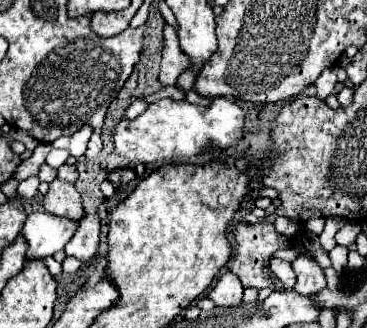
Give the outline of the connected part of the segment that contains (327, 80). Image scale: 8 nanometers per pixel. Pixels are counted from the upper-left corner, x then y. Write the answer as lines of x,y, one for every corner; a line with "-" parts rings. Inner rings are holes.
333,65
331,69
325,69
319,79
315,81
315,87
317,87
317,97
319,99
325,99
327,95
333,93
335,89
335,83
337,83
337,65

